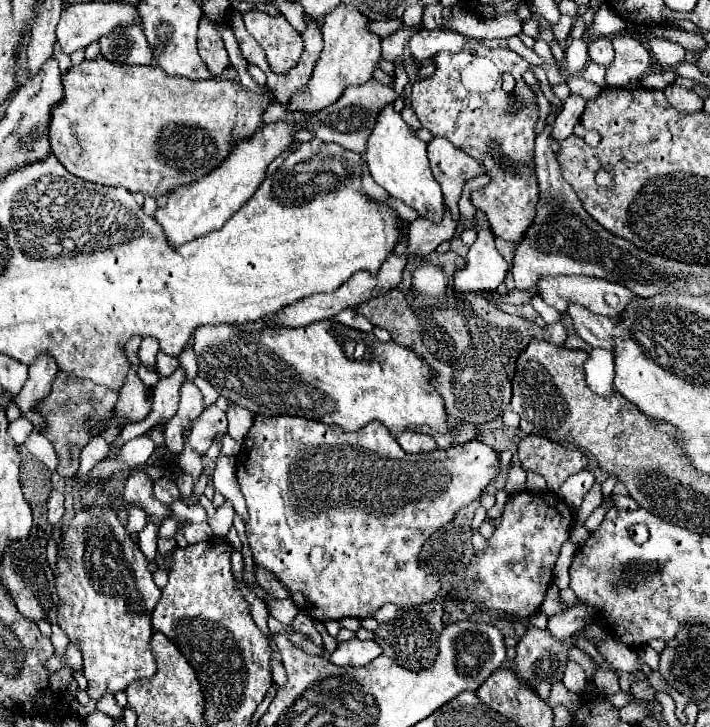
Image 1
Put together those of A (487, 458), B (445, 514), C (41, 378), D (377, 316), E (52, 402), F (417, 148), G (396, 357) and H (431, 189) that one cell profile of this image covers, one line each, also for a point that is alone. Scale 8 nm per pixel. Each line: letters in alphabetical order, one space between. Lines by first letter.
A B
C
D
E
F H
G

